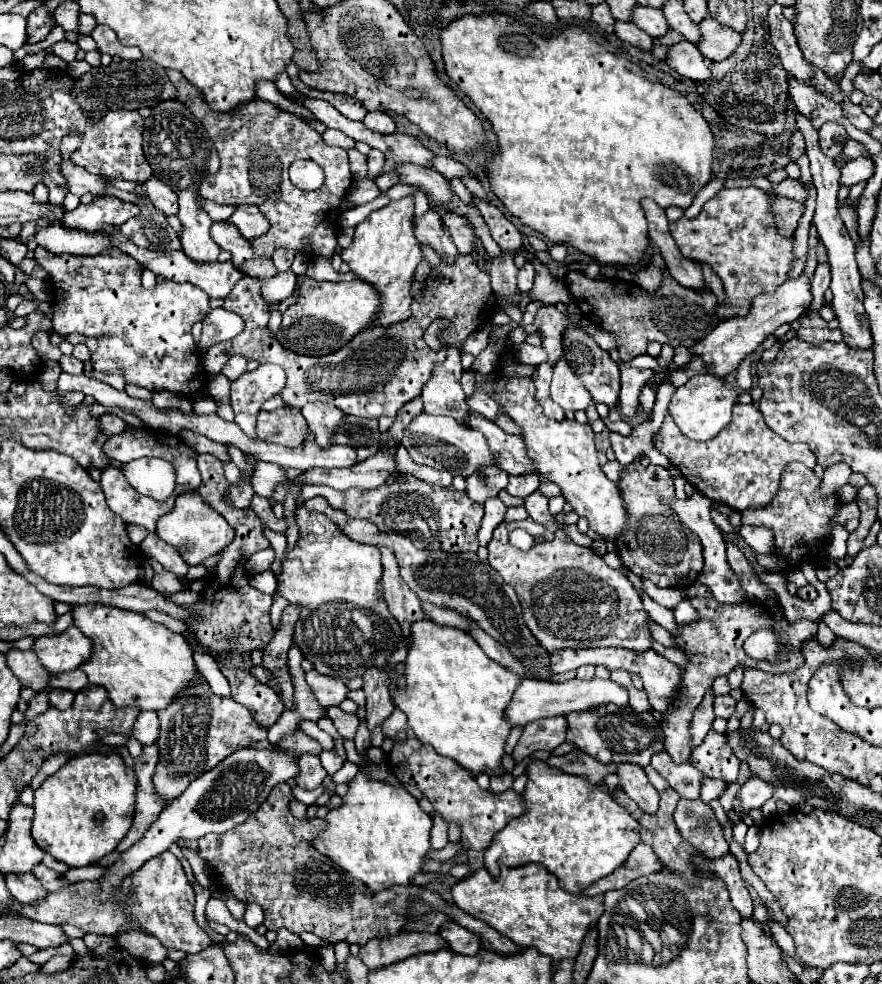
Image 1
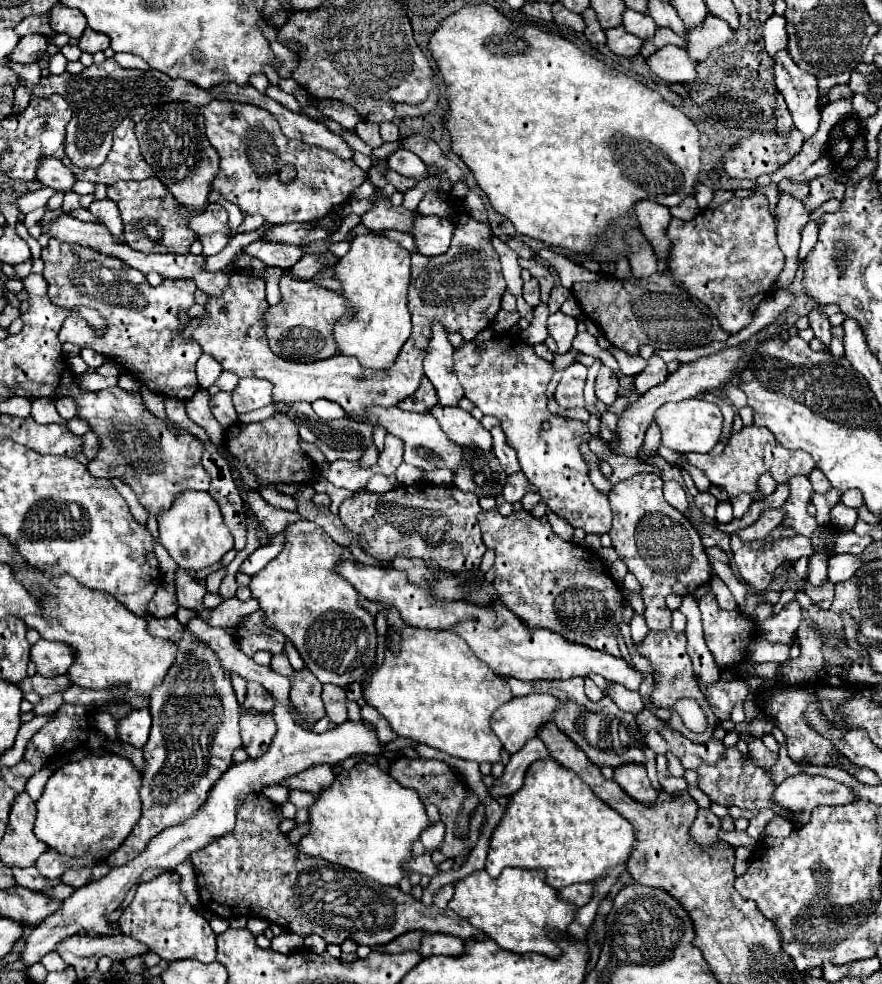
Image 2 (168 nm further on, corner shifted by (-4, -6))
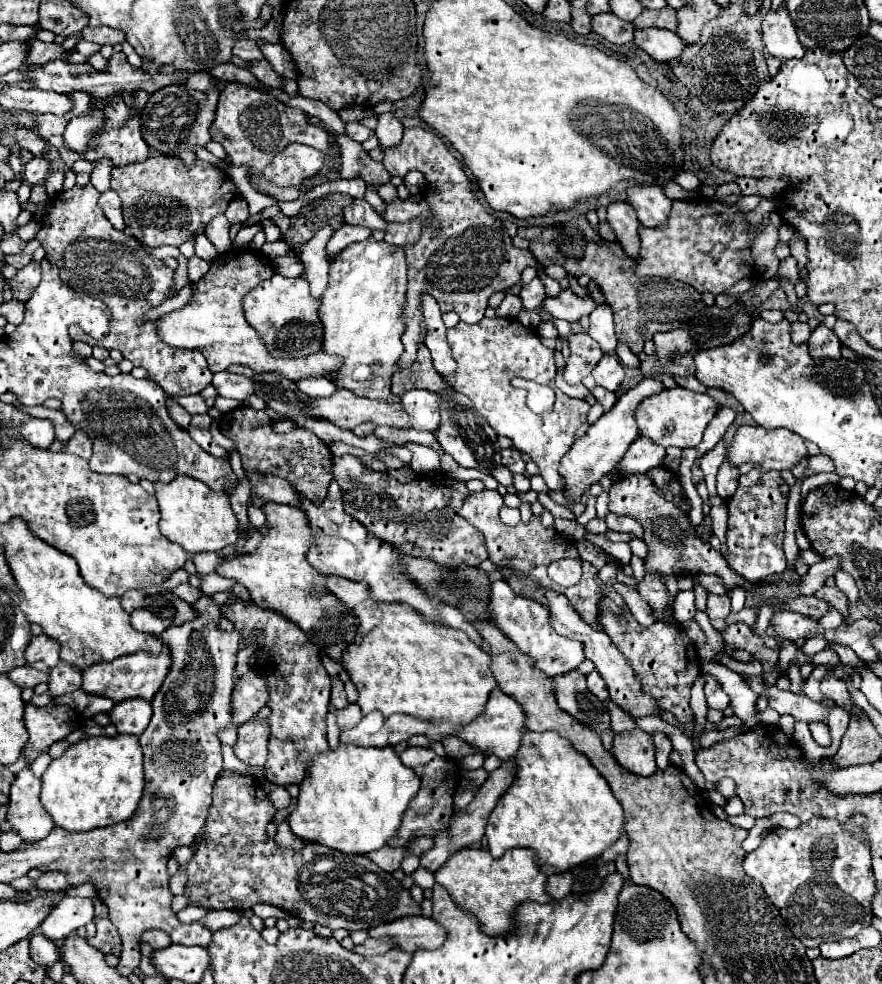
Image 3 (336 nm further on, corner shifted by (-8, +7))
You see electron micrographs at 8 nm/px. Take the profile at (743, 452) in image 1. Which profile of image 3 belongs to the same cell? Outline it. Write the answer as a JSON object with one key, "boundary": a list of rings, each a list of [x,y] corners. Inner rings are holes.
{"boundary":[[[760,425],[738,427],[734,433],[734,439],[732,439],[732,445],[728,447],[728,453],[726,453],[726,459],[734,467],[738,467],[742,463],[754,463],[754,465],[760,465],[764,471],[792,469],[806,457],[808,457],[808,449],[806,449],[806,443],[802,441],[802,437],[798,437],[786,429],[764,429]]]}

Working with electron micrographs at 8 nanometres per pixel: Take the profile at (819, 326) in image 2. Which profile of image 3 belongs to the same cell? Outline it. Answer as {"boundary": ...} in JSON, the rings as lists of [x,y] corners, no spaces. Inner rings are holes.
{"boundary":[[[818,325],[808,339],[808,349],[814,359],[822,357],[840,357],[840,341],[834,331],[826,325]]]}

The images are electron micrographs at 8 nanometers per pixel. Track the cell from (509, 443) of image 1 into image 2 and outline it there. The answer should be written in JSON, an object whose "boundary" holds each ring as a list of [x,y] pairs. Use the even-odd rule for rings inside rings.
{"boundary":[[[434,406],[434,410],[430,412],[442,432],[452,440],[452,442],[458,442],[460,446],[478,446],[482,448],[484,452],[490,452],[492,450],[492,436],[490,432],[470,416],[470,412],[464,412],[460,410],[458,406],[456,408],[450,408],[450,406]]]}

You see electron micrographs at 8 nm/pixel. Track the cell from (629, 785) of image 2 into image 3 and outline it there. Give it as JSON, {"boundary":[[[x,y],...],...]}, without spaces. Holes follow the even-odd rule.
{"boundary":[[[642,729],[616,733],[612,755],[624,769],[638,777],[652,777],[658,771],[652,735],[644,733]]]}

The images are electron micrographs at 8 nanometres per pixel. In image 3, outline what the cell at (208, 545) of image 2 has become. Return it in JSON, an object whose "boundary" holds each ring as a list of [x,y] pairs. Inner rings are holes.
{"boundary":[[[178,475],[172,483],[156,483],[156,499],[160,505],[160,533],[166,539],[182,545],[190,555],[202,551],[220,551],[238,539],[236,515],[230,507],[228,495],[222,491],[212,491],[198,479]]]}

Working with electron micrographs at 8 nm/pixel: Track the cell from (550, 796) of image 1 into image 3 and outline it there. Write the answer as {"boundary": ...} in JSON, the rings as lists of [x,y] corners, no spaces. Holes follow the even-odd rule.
{"boundary":[[[526,731],[522,745],[516,753],[518,773],[510,789],[498,799],[494,811],[488,817],[486,839],[488,851],[494,859],[500,859],[508,849],[528,847],[538,853],[540,869],[546,875],[564,873],[588,859],[600,857],[608,847],[612,847],[624,833],[624,809],[612,795],[606,779],[590,765],[590,761],[572,749],[572,745],[554,731],[532,733]]]}

